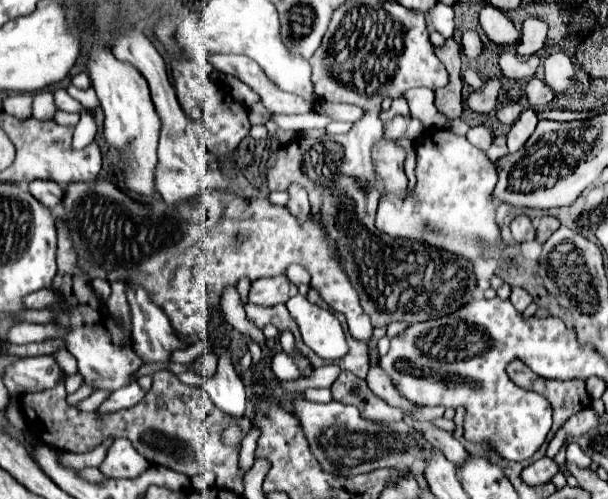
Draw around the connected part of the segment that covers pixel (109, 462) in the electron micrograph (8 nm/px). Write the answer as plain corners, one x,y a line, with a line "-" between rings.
115,440
107,448
107,456
101,462
99,470
103,472
105,478
137,478
149,468
149,462
129,446
129,442

